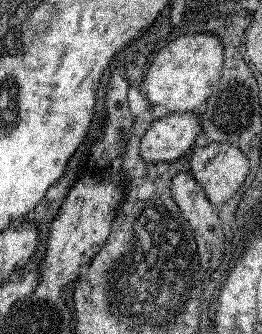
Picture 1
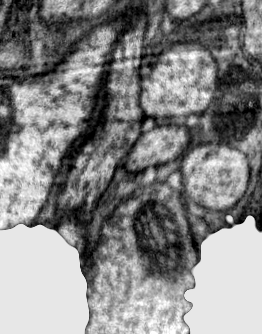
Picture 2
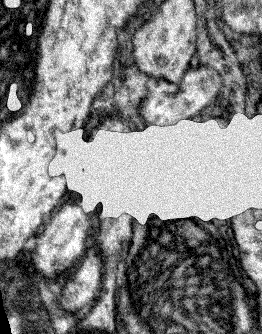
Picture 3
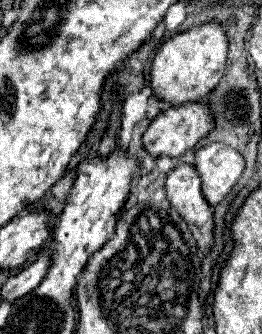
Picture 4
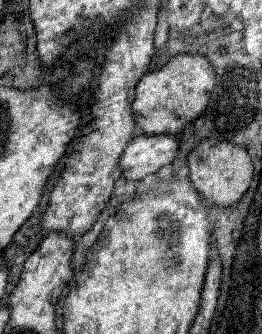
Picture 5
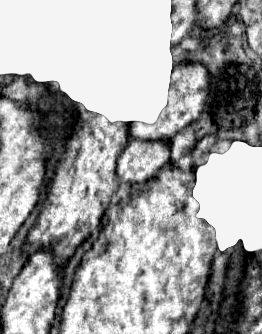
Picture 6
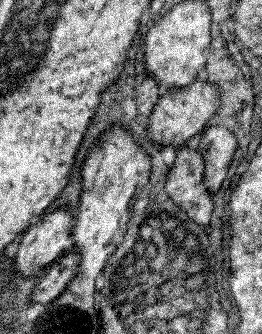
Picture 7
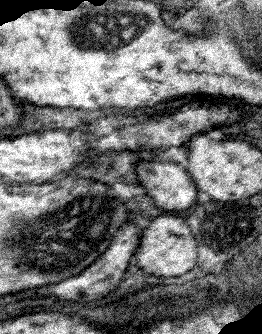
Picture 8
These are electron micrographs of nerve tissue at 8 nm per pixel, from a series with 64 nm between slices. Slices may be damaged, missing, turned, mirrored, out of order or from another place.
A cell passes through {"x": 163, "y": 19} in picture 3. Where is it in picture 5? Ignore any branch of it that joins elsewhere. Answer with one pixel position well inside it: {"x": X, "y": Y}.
{"x": 166, "y": 98}

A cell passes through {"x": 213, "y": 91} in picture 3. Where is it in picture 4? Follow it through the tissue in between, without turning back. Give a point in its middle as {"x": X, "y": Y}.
{"x": 180, "y": 128}

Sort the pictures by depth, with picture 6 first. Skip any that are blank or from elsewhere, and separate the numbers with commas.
6, 5, 2, 8, 1, 4, 7, 3

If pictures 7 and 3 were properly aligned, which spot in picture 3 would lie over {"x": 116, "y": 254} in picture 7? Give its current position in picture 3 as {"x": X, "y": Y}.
{"x": 129, "y": 257}

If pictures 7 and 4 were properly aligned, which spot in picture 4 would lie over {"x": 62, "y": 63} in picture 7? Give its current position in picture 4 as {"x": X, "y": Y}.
{"x": 76, "y": 54}

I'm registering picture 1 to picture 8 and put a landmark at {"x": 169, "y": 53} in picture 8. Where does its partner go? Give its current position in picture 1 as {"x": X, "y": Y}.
{"x": 49, "y": 79}

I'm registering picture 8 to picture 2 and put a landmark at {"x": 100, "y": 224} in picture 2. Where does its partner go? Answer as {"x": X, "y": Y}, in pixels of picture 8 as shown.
{"x": 68, "y": 171}

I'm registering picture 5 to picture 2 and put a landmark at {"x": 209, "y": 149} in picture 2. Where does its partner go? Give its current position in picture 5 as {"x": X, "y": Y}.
{"x": 209, "y": 148}

